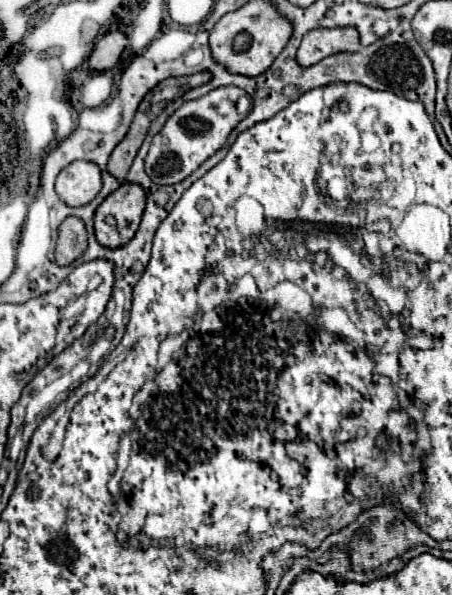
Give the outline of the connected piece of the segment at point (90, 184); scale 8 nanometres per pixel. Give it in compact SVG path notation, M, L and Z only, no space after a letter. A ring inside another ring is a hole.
M75 160L59 172L55 190L69 206L83 206L99 194L101 184L101 168L95 162Z

